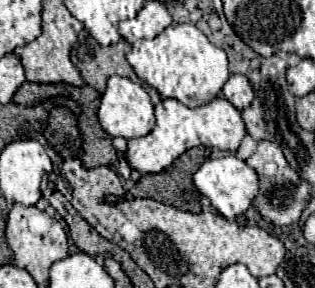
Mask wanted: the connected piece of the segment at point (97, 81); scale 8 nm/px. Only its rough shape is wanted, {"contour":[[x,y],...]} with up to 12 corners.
{"contour":[[85,30],[71,62],[97,92],[113,74],[139,82],[125,42],[101,46]]}

